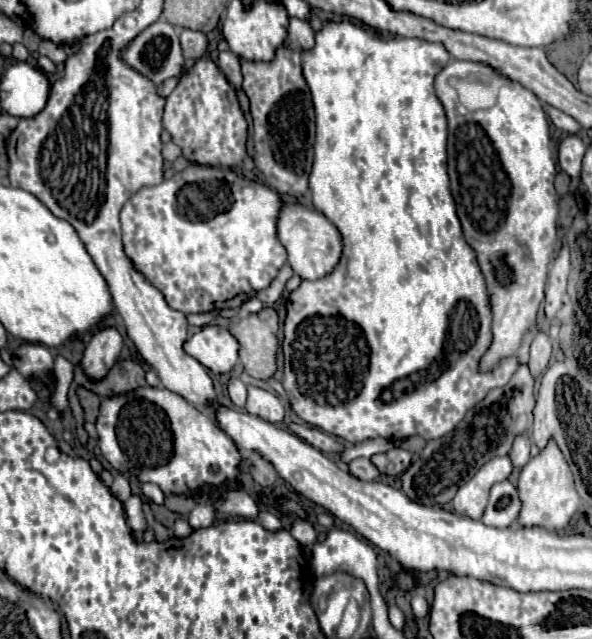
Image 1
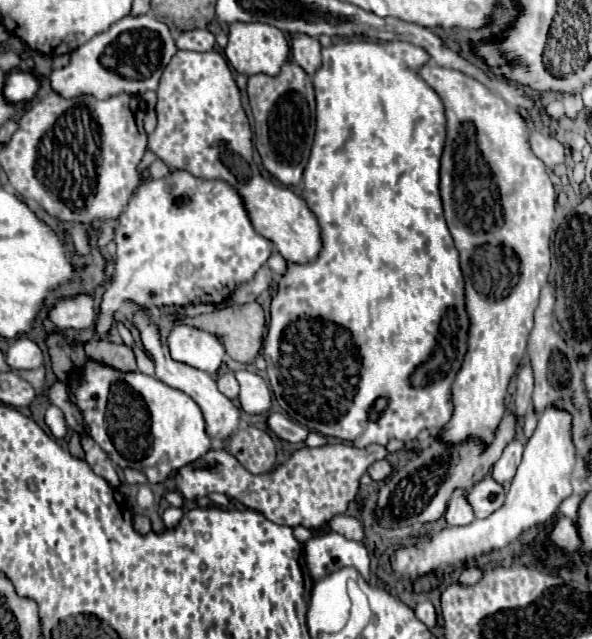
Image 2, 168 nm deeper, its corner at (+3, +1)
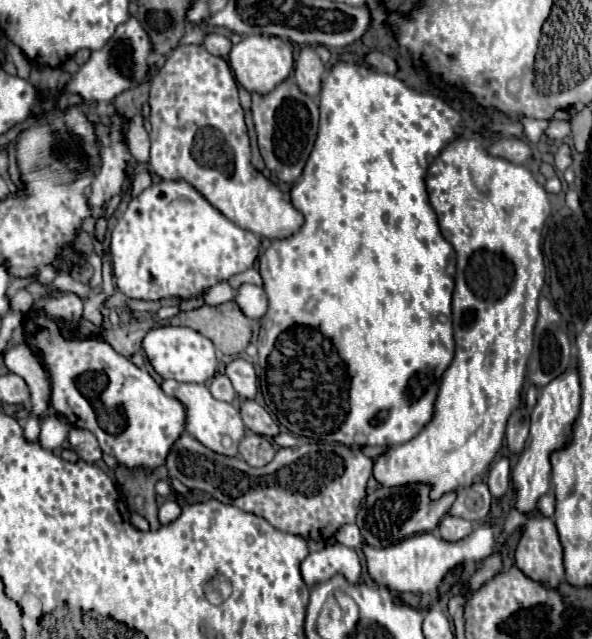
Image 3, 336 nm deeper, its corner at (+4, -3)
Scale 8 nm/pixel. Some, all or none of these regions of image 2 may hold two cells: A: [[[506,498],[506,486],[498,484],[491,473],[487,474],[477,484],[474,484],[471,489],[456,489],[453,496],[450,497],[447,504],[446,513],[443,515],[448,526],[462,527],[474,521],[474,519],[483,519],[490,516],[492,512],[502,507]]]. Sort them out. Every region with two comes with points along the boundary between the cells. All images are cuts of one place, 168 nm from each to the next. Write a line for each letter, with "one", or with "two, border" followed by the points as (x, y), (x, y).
A: two, border (468, 490), (466, 492), (466, 500), (475, 518)

